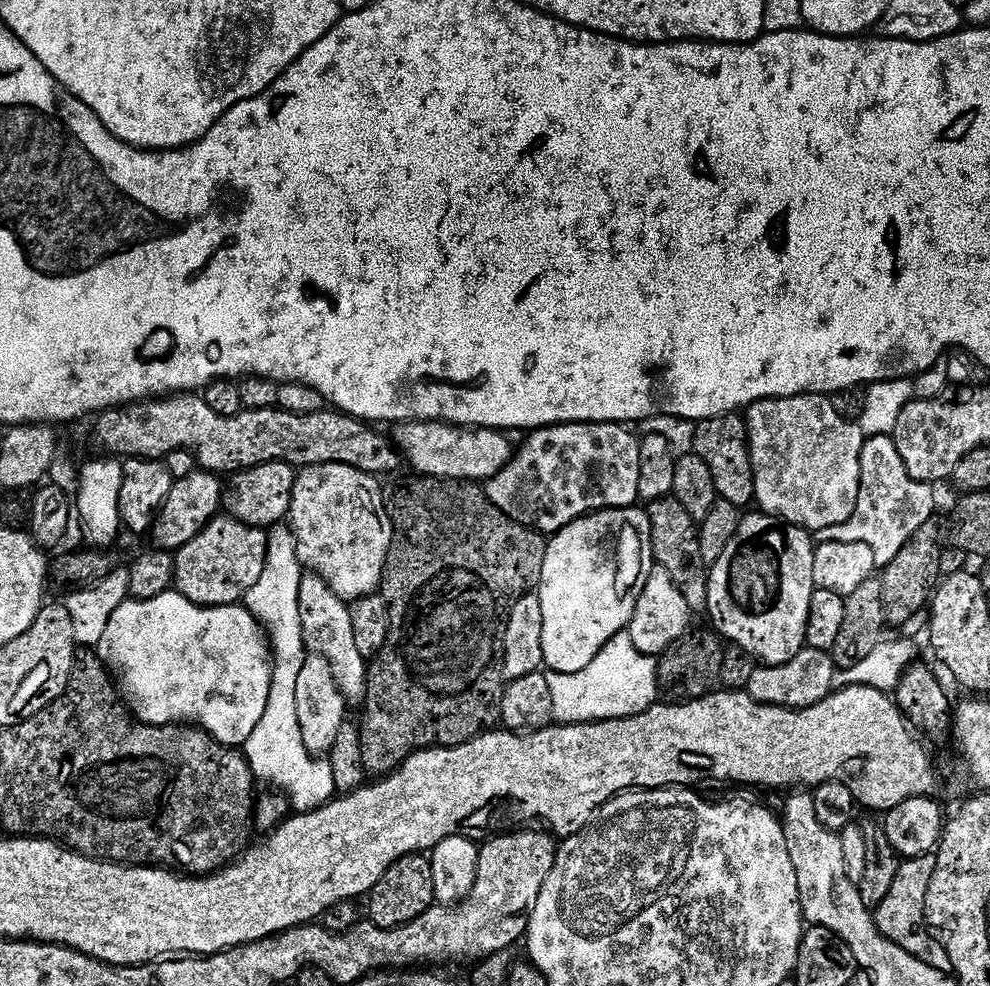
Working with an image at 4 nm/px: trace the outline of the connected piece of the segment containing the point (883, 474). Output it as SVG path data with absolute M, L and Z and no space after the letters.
M891 435L869 437L862 447L860 462L861 484L854 514L838 526L824 527L814 534L814 538L819 544L862 542L874 550L876 566L885 568L901 553L906 542L935 517L935 489L910 476Z

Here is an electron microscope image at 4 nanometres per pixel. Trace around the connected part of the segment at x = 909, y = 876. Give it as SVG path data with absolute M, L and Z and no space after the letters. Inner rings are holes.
M930 856L917 857L901 863L897 876L885 899L879 902L874 910L876 928L883 933L885 939L896 943L900 947L905 947L908 953L915 955L917 959L930 966L939 965L941 964L940 962L950 958L949 949L945 945L943 948L936 940L928 938L923 940L921 934L916 932L923 926L926 918L925 910L928 910L929 883L932 881L932 873L935 872L935 866L935 859ZM904 884L908 884L908 886L904 888ZM912 941L915 943L913 945L909 944Z

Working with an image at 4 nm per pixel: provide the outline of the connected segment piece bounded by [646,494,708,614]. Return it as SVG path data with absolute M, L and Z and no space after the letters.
M672 494L665 495L647 505L646 511L652 523L652 555L655 563L668 568L677 584L677 593L693 613L703 613L708 607L708 568L699 548L700 529L692 520L686 507Z

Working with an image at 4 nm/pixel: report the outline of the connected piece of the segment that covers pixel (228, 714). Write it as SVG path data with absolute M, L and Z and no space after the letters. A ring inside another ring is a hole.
M175 590L166 591L149 601L126 599L114 610L106 625L98 647L99 663L108 669L113 681L122 689L128 711L143 724L195 726L210 733L219 744L239 749L266 713L272 690L274 660L266 633L255 616L248 620L248 656L236 656L236 672L232 672L232 656L228 656L228 672L224 672L224 668L216 668L216 672L212 672L212 668L184 668L188 660L176 652L176 640L168 636L168 620L172 620L176 612L192 612L192 608L184 604L184 596Z

